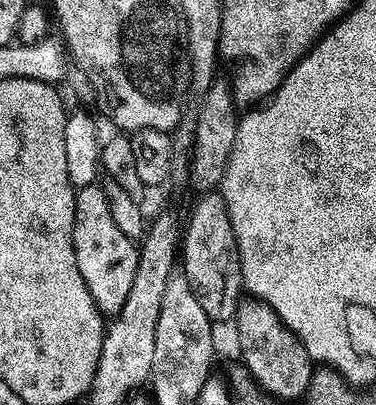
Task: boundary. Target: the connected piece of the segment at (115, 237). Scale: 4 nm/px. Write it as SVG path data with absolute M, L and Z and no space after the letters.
M104 186L79 187L76 192L73 248L79 273L83 273L83 281L87 281L87 289L101 312L119 312L123 301L127 301L127 293L131 293L131 281L135 281L138 248L134 240L127 238L119 225L115 225Z

